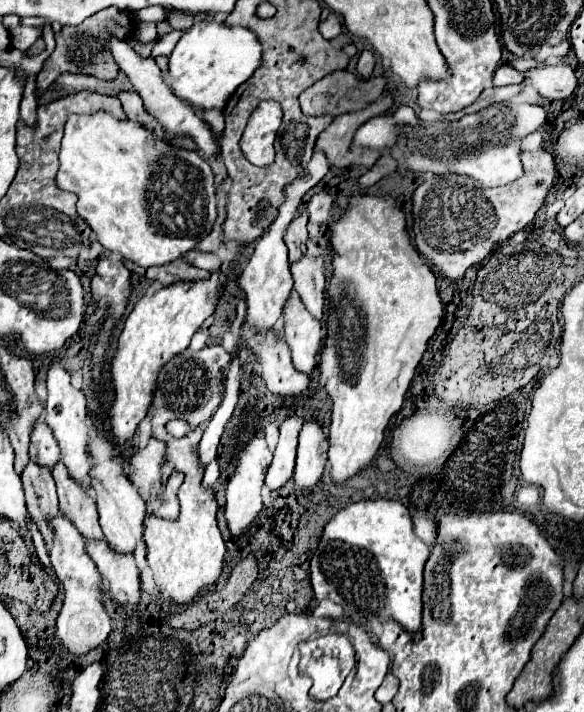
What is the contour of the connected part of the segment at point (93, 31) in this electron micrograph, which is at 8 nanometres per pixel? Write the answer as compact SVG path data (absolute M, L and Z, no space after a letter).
M104 8L96 14L92 14L90 18L86 18L82 24L78 26L64 26L60 34L56 34L56 50L48 56L48 60L44 62L40 74L38 74L38 92L46 90L58 74L62 72L74 72L74 74L92 74L96 78L102 80L112 80L118 74L118 66L112 58L112 54L108 52L108 44L106 44L106 36L108 34L116 34L122 40L128 40L132 46L136 46L136 50L142 56L148 56L154 44L134 44L132 32L134 32L136 24L130 16L130 12L120 12L118 8Z

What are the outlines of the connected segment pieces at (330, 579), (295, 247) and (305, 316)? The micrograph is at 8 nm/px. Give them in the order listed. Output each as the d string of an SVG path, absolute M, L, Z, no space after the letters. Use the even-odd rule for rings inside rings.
M366 500L340 510L326 526L318 550L310 562L312 588L316 600L332 600L344 608L344 616L358 626L366 628L366 620L388 622L394 620L408 632L418 632L422 626L422 586L424 564L430 548L416 536L408 508L394 500Z
M302 212L300 216L296 216L296 220L292 220L292 224L288 226L288 232L284 236L284 242L290 250L290 262L294 264L296 260L300 260L300 256L306 254L306 242L308 242L308 214Z
M296 290L292 292L288 304L284 306L282 324L284 324L284 340L290 346L296 370L310 376L318 366L324 334L322 324L310 316Z

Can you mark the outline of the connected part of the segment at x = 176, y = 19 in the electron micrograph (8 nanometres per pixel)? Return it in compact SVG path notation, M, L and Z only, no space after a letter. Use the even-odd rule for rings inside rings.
M168 10L166 14L166 22L172 26L172 28L180 28L180 30L188 30L194 26L194 16L188 14L188 12L182 12L182 10Z

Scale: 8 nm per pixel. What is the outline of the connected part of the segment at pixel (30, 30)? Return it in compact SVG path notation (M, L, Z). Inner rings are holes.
M20 26L10 31L11 46L26 52L42 36L42 28Z

